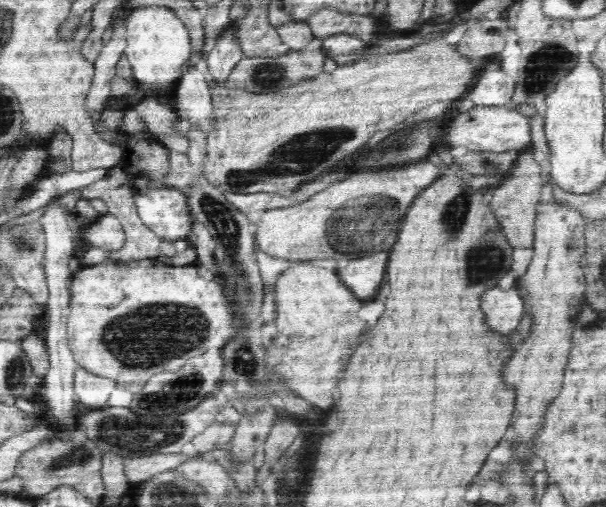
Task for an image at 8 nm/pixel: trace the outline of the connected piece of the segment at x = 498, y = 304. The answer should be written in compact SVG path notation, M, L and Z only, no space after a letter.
M499 287L489 289L481 301L485 323L499 335L509 335L524 319L527 307L518 294L518 287L503 291Z

